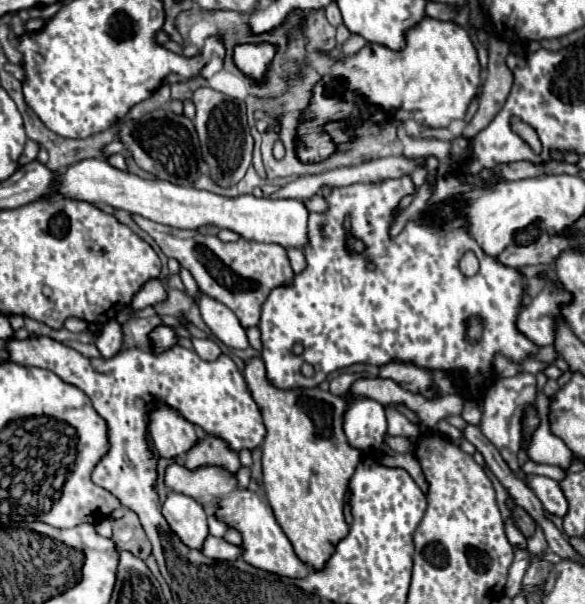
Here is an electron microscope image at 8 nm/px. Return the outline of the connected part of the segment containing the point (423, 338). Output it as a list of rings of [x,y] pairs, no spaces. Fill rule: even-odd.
[[[409,175],[405,177],[399,177],[399,179],[385,179],[381,183],[365,183],[365,185],[349,185],[349,187],[333,187],[331,189],[331,195],[325,197],[327,201],[327,211],[325,213],[309,213],[309,233],[307,233],[307,245],[303,247],[303,253],[305,253],[305,261],[307,261],[307,267],[295,275],[287,287],[275,287],[267,301],[263,303],[263,311],[261,311],[261,323],[259,323],[259,331],[261,331],[261,341],[263,341],[263,361],[265,361],[265,369],[267,369],[267,379],[271,385],[279,387],[279,389],[293,389],[293,387],[317,387],[319,383],[325,381],[325,377],[333,371],[339,371],[339,369],[345,369],[345,367],[351,367],[355,363],[367,363],[367,365],[375,365],[375,367],[383,367],[391,361],[397,361],[397,363],[413,363],[421,369],[427,369],[427,371],[447,371],[453,375],[453,385],[461,391],[459,395],[463,397],[463,391],[469,395],[469,399],[477,401],[481,399],[483,395],[483,389],[485,385],[489,385],[489,381],[495,377],[495,371],[493,371],[493,361],[495,361],[495,355],[503,355],[515,363],[523,363],[525,359],[529,357],[535,357],[539,347],[527,339],[519,329],[517,329],[517,315],[521,311],[521,299],[523,299],[523,293],[527,289],[527,277],[523,273],[519,273],[519,269],[513,269],[513,267],[507,267],[503,265],[497,257],[491,257],[487,255],[479,245],[477,241],[469,235],[469,221],[465,219],[463,215],[463,207],[465,203],[455,199],[451,203],[441,203],[439,207],[435,207],[431,211],[431,215],[423,215],[423,217],[417,217],[413,221],[407,221],[407,225],[403,227],[403,231],[397,235],[397,237],[391,237],[389,235],[389,229],[391,229],[391,223],[393,219],[397,217],[397,211],[399,211],[399,201],[405,197],[405,195],[415,195],[415,185],[411,181]],[[345,215],[351,215],[351,229],[345,229],[343,227],[343,219]],[[349,239],[359,239],[363,241],[365,249],[359,251],[359,253],[353,253],[353,249],[349,247]],[[465,251],[475,251],[477,259],[479,259],[479,273],[473,275],[473,277],[465,277],[461,271],[459,271],[459,259],[463,257]],[[367,261],[373,261],[377,267],[375,271],[367,271],[365,269],[365,263]],[[473,317],[479,317],[481,323],[483,323],[483,333],[481,333],[481,339],[471,343],[467,339],[467,323],[473,319]],[[295,343],[301,343],[303,345],[303,355],[293,355],[291,349]],[[303,363],[311,363],[313,369],[315,369],[315,375],[313,377],[303,377],[301,375],[301,365]]]

